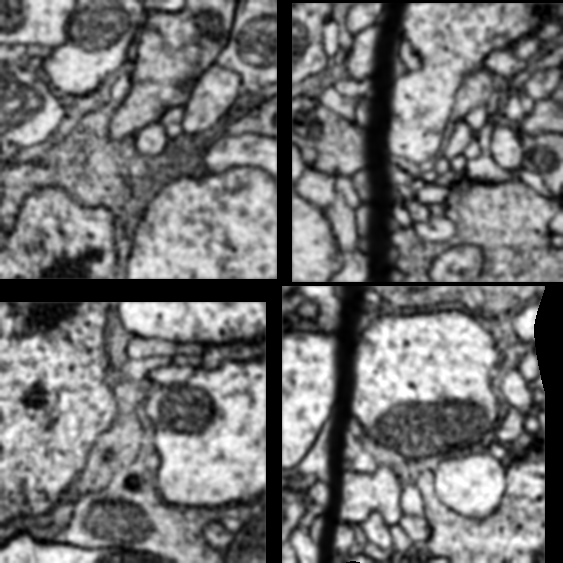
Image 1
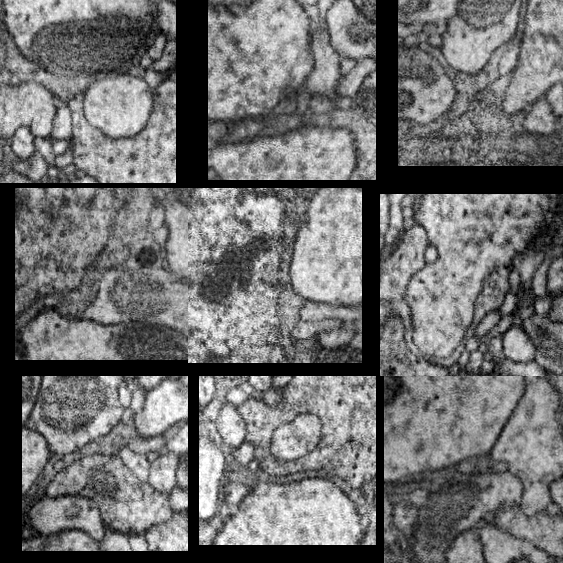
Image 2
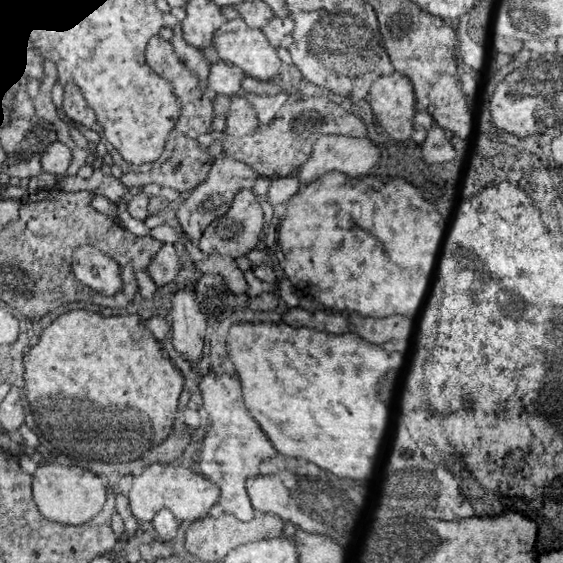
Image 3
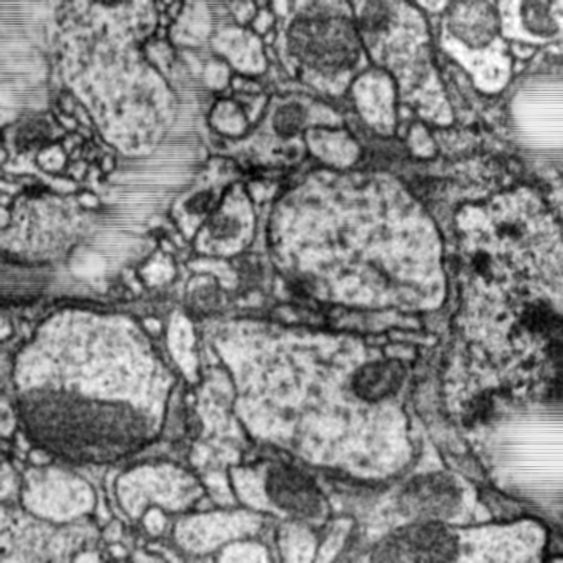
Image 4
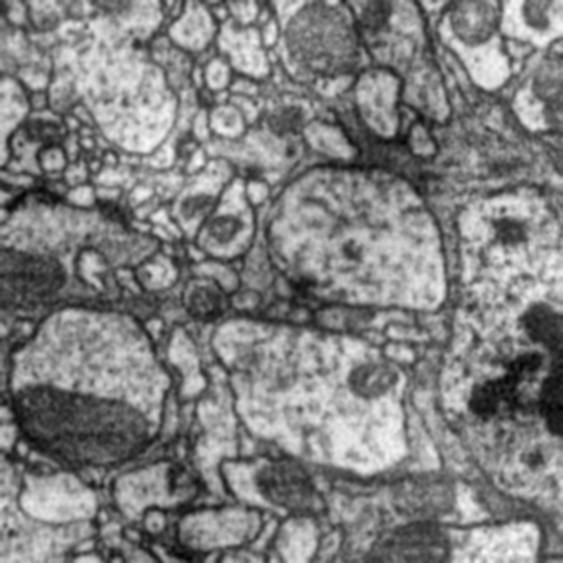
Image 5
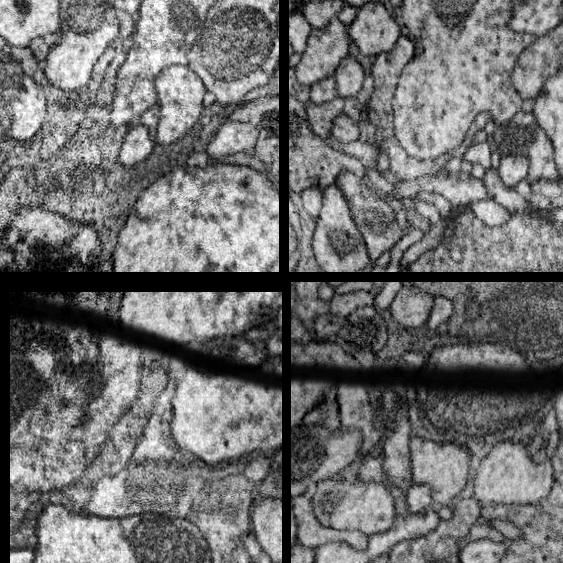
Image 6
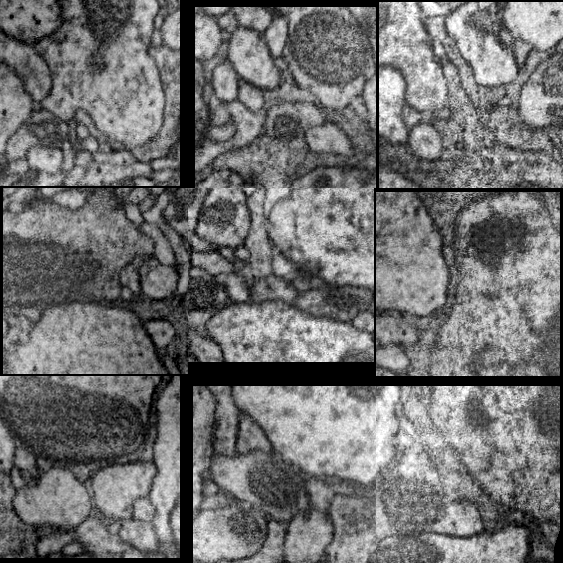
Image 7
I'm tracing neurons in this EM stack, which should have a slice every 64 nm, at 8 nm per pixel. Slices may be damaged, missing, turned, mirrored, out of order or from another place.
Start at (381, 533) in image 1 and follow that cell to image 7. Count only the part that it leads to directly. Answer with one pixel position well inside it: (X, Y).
(142, 511)

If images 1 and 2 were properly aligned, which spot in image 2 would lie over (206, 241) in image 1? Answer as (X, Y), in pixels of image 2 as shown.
(221, 46)

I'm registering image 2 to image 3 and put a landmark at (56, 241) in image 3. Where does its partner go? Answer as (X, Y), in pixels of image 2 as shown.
(338, 408)

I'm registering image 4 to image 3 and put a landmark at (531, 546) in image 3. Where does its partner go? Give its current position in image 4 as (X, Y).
(545, 550)

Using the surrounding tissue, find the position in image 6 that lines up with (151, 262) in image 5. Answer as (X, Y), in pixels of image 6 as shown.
(416, 292)

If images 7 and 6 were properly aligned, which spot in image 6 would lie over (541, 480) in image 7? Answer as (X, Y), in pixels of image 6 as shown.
(29, 458)

